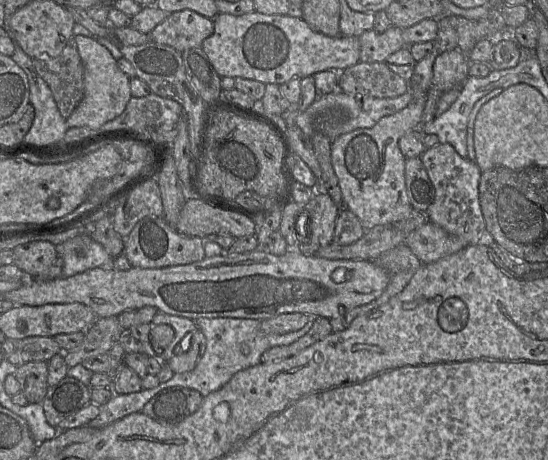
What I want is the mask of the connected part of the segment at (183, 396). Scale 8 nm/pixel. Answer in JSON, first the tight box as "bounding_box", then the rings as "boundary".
{"bounding_box":[142,387,203,424],"boundary":[[[169,387],[154,395],[143,407],[142,413],[161,424],[177,424],[196,412],[203,398],[194,389]]]}

